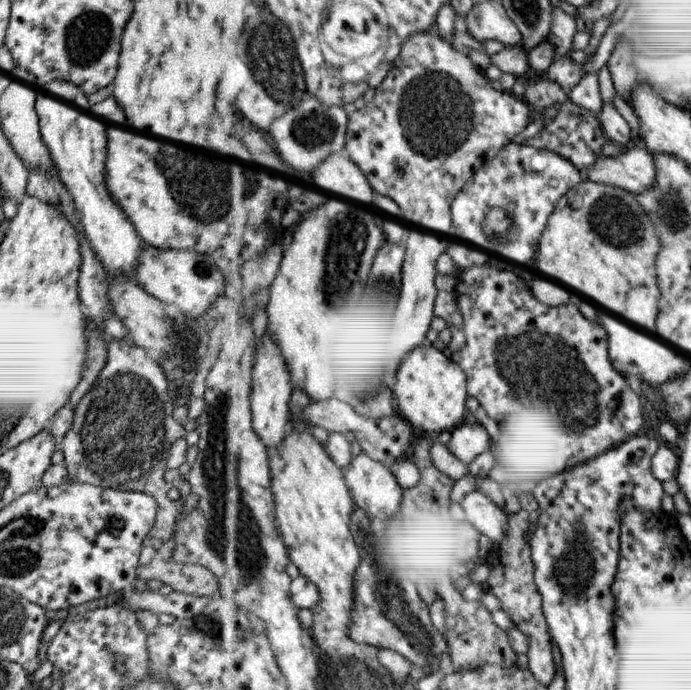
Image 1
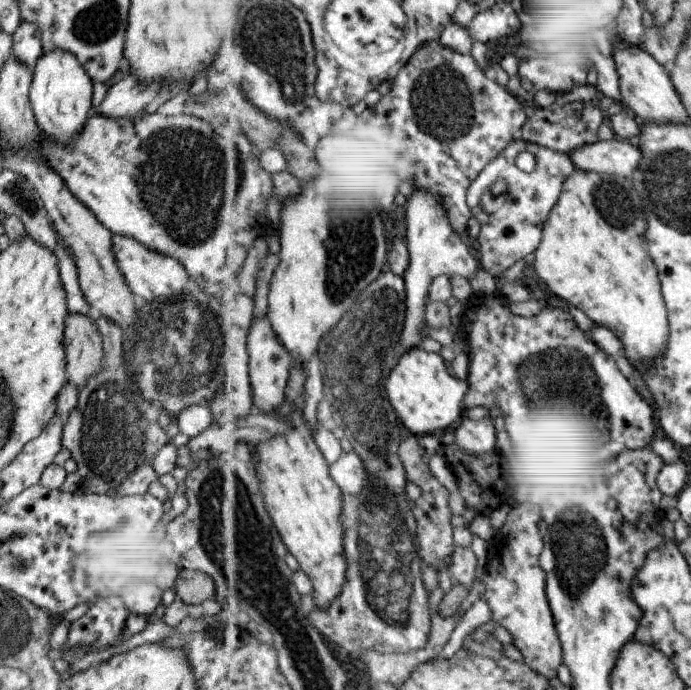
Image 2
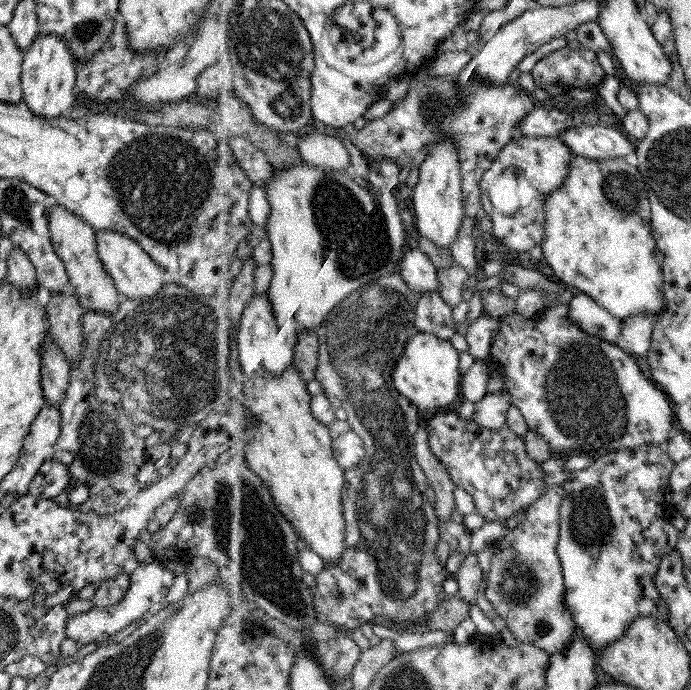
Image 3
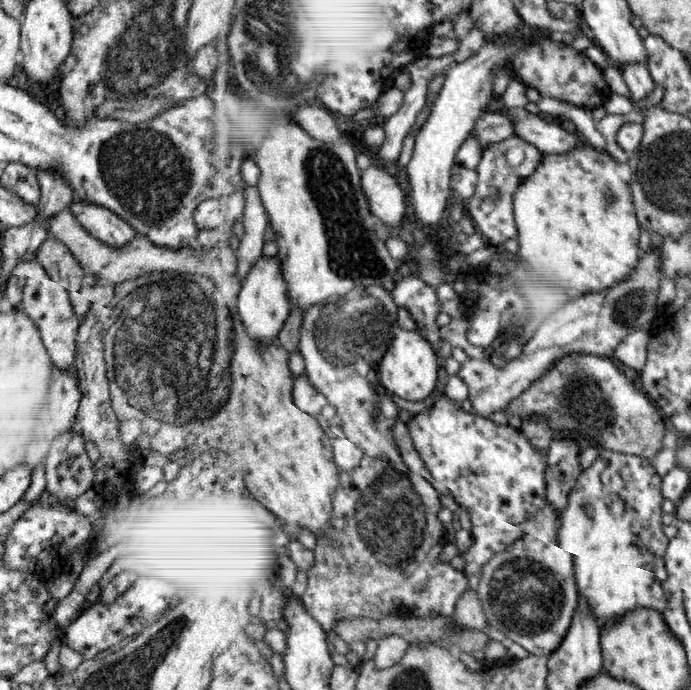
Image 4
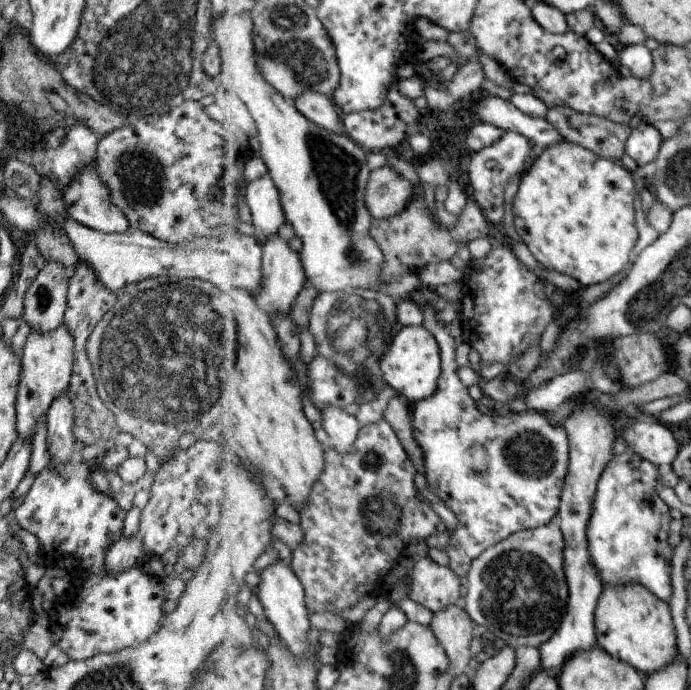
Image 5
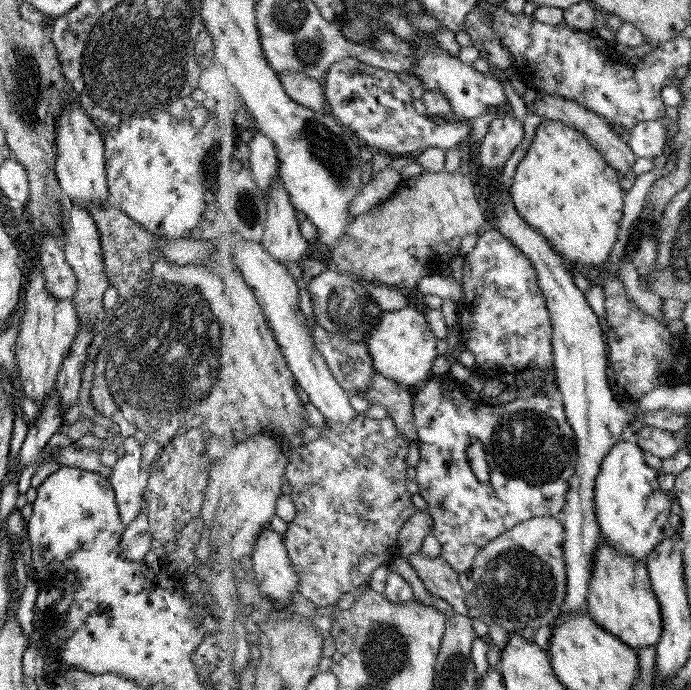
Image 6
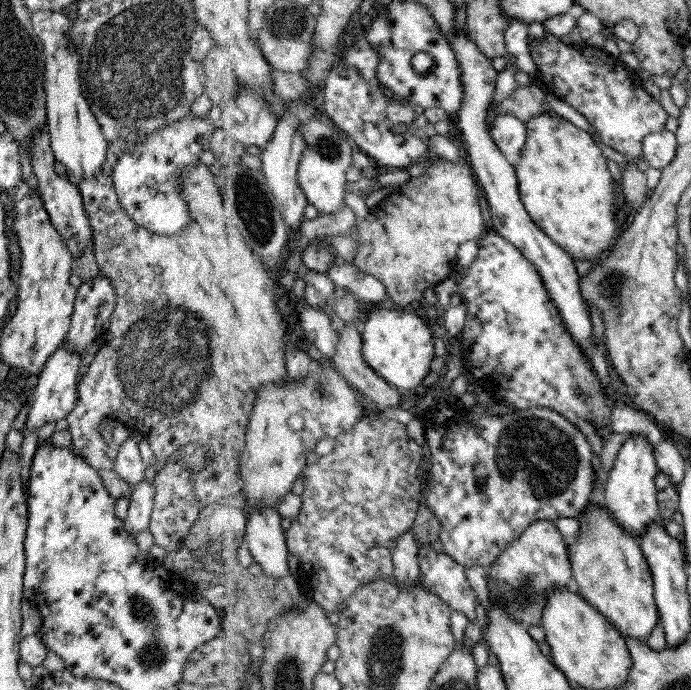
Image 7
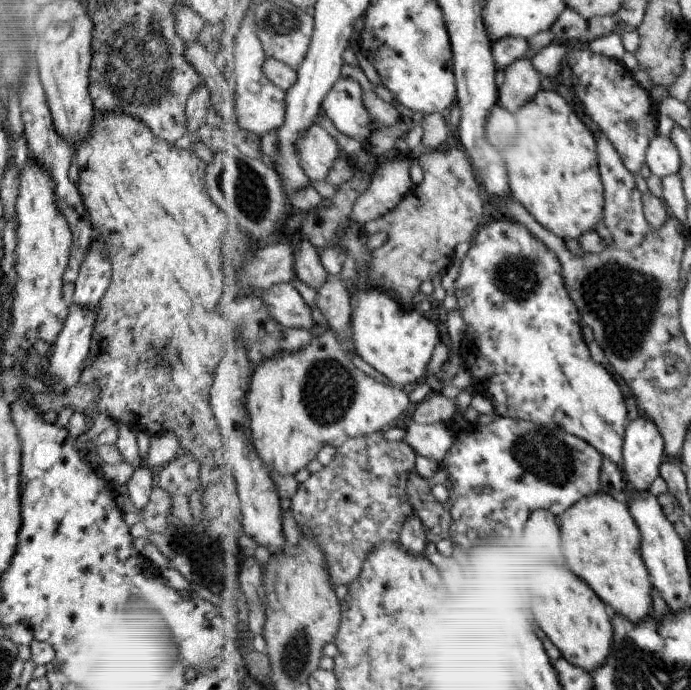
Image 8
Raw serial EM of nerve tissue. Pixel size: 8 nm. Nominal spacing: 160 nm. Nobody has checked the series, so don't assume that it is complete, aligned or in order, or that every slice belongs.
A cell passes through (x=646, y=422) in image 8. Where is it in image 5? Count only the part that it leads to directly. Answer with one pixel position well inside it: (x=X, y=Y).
(x=629, y=535)

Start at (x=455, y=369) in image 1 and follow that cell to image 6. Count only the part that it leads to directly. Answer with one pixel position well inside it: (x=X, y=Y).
(x=403, y=347)

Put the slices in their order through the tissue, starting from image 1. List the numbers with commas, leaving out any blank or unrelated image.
1, 2, 3, 4, 5, 6, 7, 8

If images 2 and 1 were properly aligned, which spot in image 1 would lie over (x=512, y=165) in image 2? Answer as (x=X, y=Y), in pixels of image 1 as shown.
(x=508, y=175)

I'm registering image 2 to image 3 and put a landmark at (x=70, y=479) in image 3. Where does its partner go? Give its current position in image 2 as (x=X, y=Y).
(x=77, y=470)

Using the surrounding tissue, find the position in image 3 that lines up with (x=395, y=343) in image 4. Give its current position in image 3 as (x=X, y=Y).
(x=410, y=337)

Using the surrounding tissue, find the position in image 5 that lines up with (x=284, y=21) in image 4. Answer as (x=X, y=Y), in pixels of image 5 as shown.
(x=292, y=24)

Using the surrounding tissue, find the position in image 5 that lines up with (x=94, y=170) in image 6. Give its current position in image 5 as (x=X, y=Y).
(x=97, y=178)

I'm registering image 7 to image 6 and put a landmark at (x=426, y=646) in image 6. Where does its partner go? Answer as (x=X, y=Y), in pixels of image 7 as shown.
(x=429, y=654)

